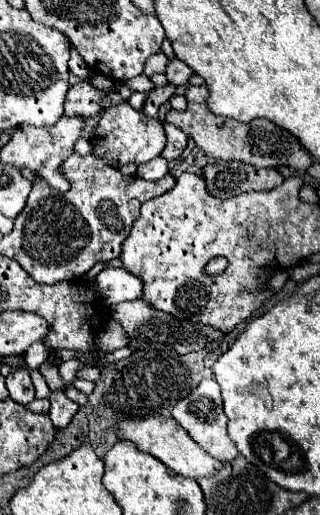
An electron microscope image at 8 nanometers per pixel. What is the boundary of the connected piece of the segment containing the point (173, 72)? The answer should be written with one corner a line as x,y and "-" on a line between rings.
172,58
170,64
168,64
168,68
166,68
168,82
174,84
174,86
182,86
182,84
186,84
186,82
190,80
192,74
194,74
192,68
186,68
186,64
184,64
182,60
178,60
178,58

